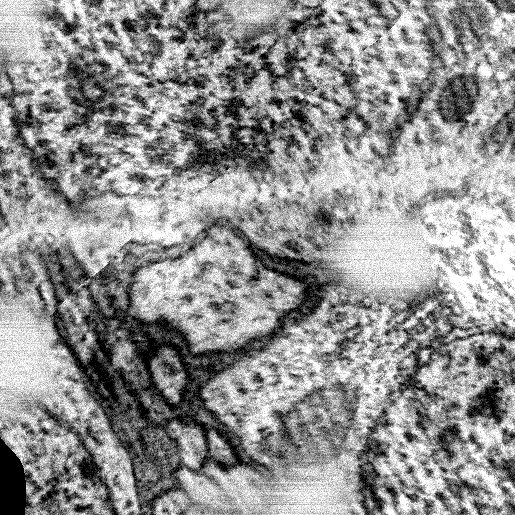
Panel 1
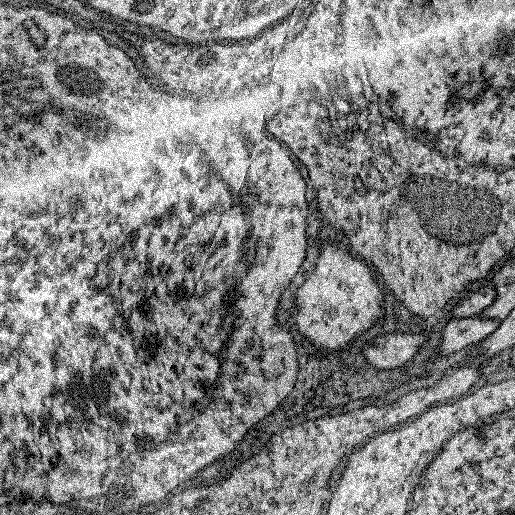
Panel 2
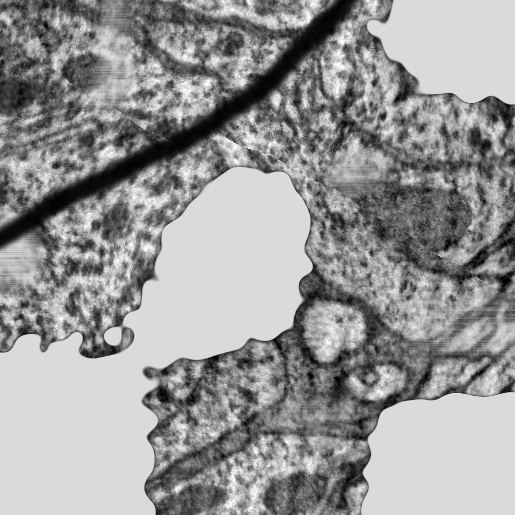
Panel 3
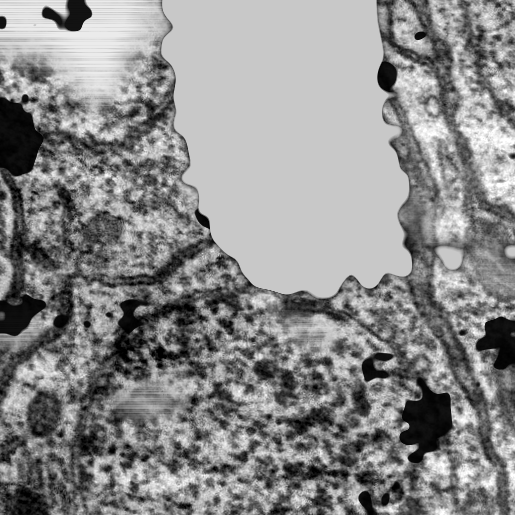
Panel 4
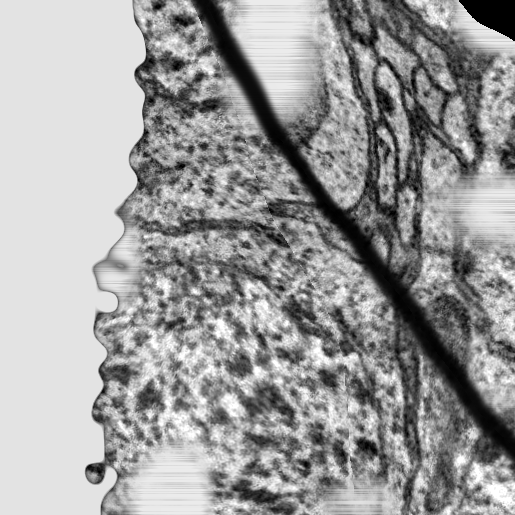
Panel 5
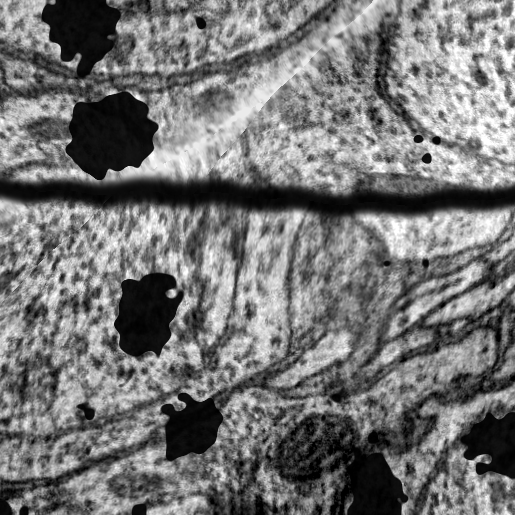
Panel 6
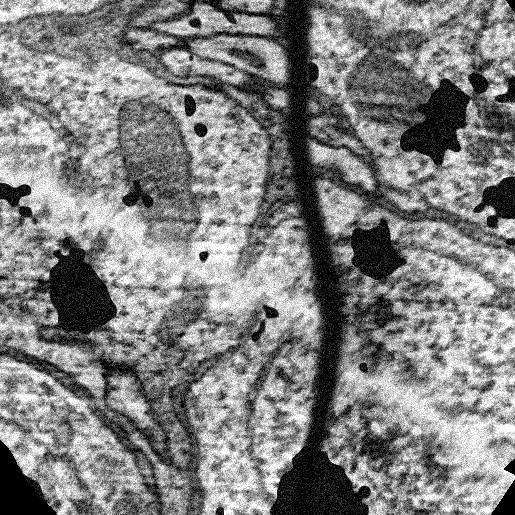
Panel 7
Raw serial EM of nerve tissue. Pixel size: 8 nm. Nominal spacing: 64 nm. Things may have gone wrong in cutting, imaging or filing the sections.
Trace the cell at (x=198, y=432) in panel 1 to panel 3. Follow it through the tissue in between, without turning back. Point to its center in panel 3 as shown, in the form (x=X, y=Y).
(x=447, y=373)

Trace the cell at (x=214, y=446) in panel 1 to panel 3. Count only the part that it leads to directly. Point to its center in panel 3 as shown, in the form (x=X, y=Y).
(x=469, y=335)

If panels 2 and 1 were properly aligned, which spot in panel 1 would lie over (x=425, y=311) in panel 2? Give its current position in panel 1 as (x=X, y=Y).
(x=208, y=386)

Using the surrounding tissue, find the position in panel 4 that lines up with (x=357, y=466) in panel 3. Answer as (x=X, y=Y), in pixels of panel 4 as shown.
(x=466, y=197)

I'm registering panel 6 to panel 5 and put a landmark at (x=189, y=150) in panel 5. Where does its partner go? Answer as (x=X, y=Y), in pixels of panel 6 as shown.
(x=338, y=116)

